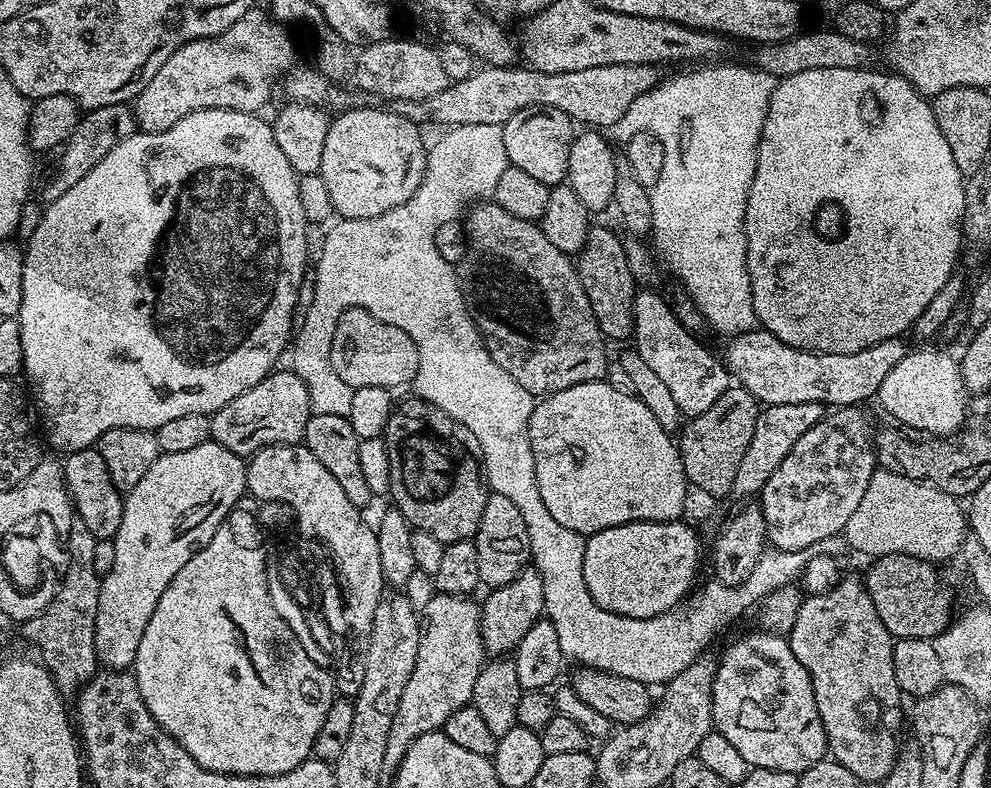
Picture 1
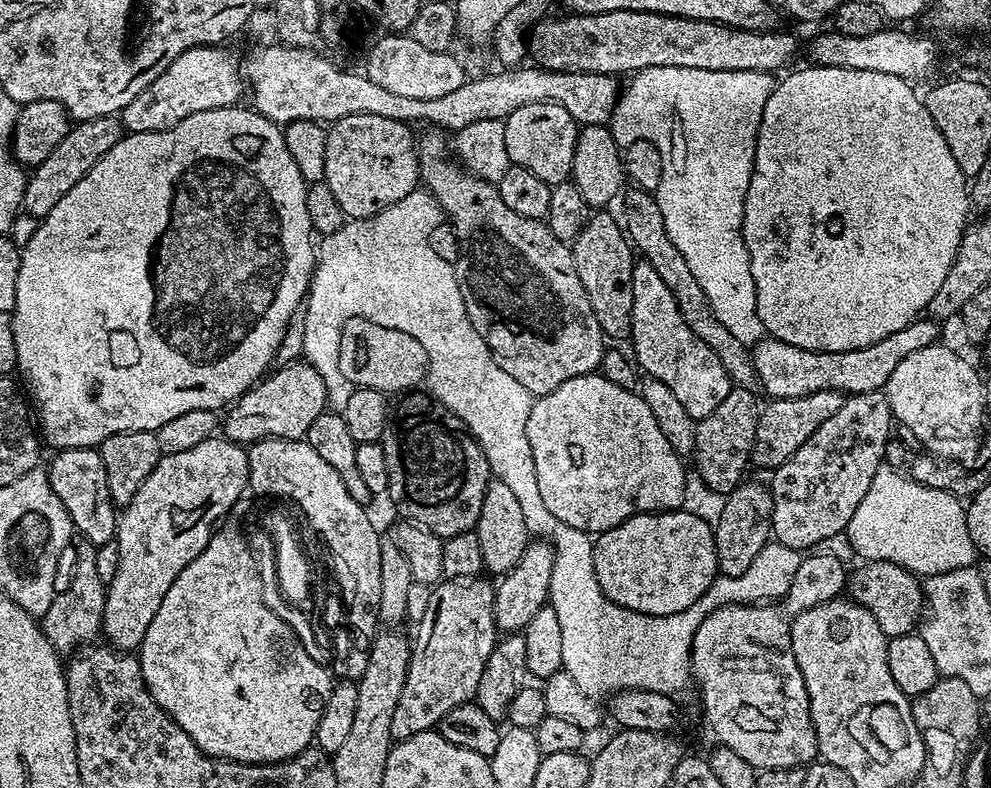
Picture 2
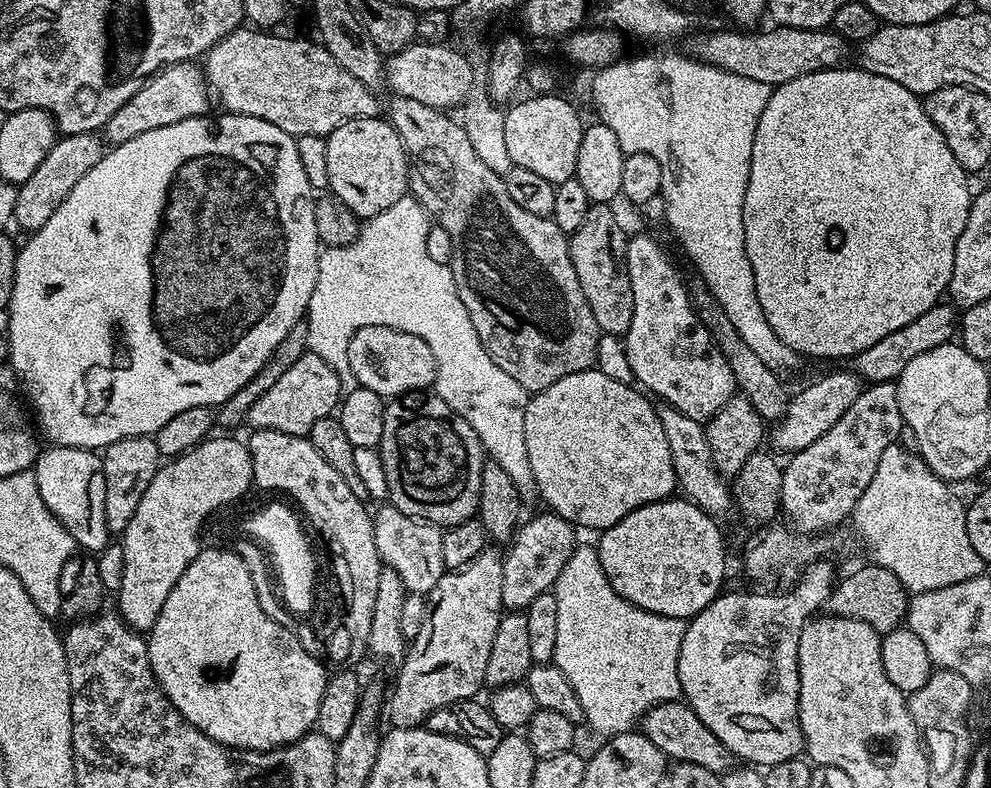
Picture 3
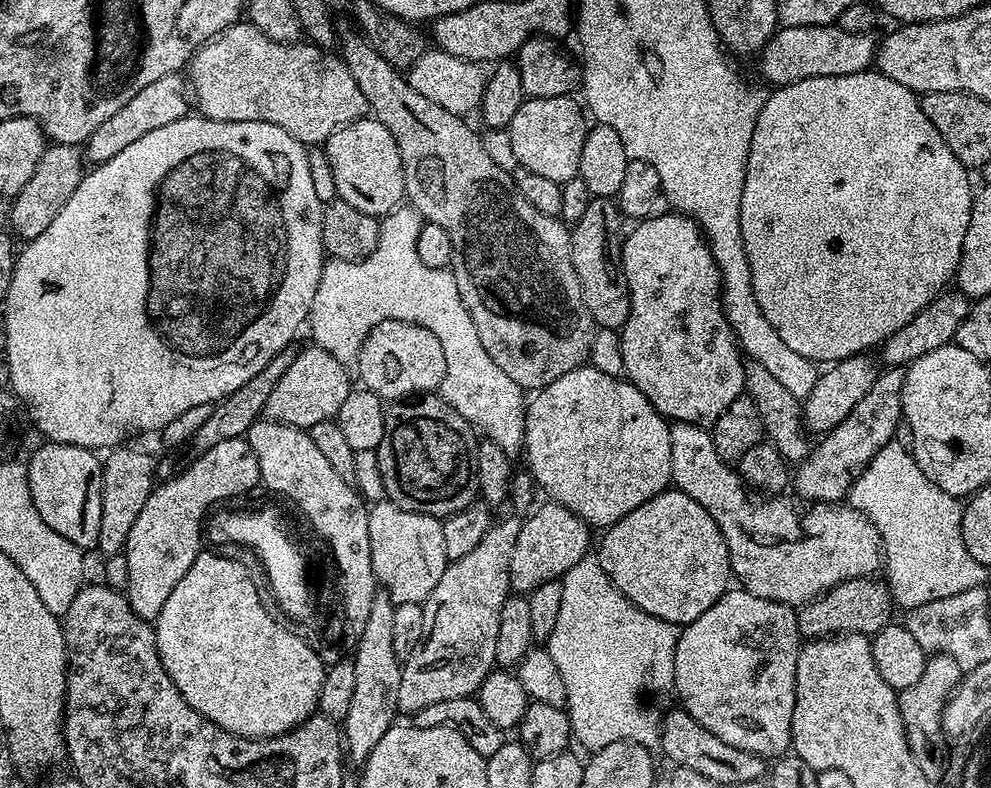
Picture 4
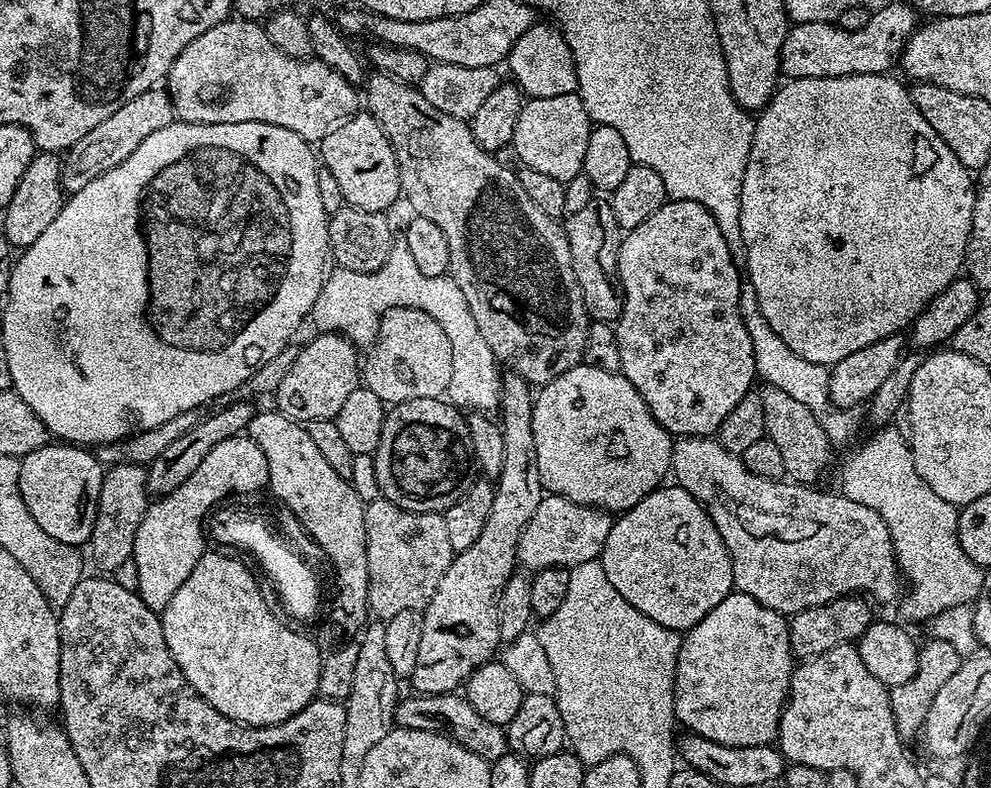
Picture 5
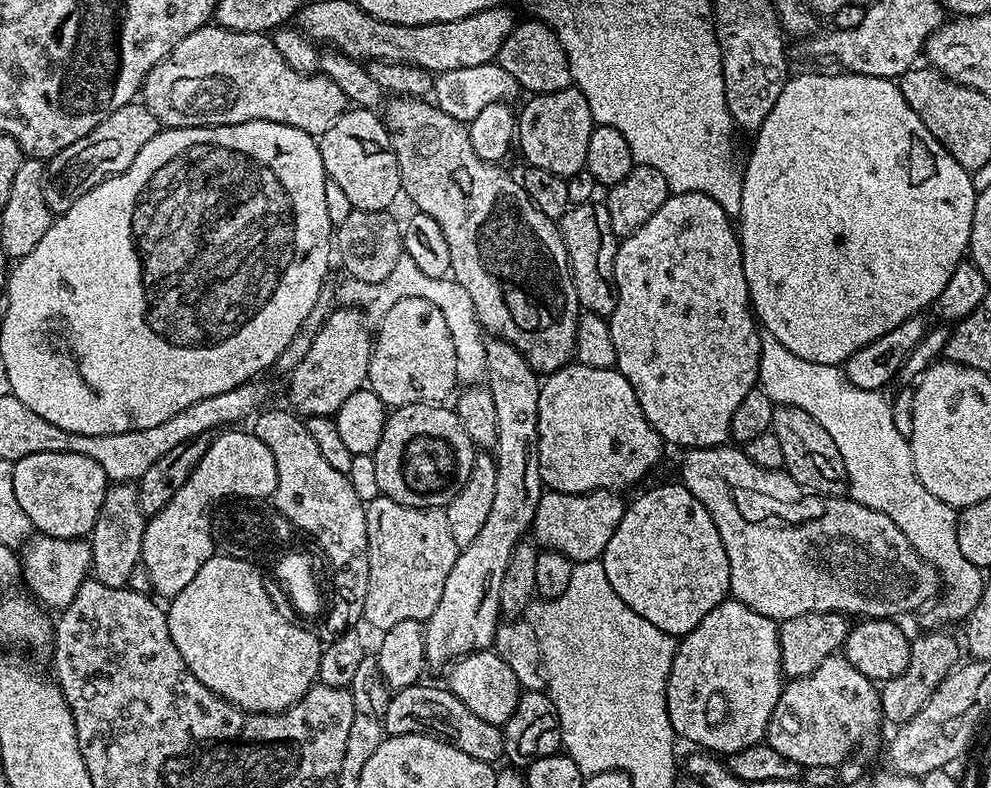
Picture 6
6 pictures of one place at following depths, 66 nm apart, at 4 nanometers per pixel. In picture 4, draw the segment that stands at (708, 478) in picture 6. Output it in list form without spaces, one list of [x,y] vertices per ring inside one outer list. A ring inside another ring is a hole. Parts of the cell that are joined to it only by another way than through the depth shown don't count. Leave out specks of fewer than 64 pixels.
[[[698,424],[671,425],[670,466],[672,484],[694,498],[694,502],[698,502],[698,506],[702,506],[702,510],[706,510],[706,514],[714,518],[718,530],[722,530],[730,554],[732,575],[738,581],[739,587],[754,593],[758,598],[803,606],[850,578],[875,577],[879,568],[881,571],[880,535],[864,512],[844,502],[816,502],[808,506],[810,508],[800,516],[799,506],[794,501],[787,500],[787,495],[776,494],[765,498],[763,495],[753,494],[740,477],[739,471],[729,461],[724,460],[722,454],[718,454],[711,431],[707,427]]]

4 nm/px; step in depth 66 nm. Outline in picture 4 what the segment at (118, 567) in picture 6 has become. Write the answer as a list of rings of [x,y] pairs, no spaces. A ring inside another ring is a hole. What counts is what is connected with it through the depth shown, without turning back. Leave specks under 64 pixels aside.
[[[117,446],[102,460],[102,526],[98,530],[98,548],[104,551],[105,557],[123,553],[124,543],[126,538],[130,538],[134,521],[138,519],[142,506],[146,506],[146,498],[150,498],[158,480],[154,456],[152,460],[150,453],[128,447],[132,446]]]

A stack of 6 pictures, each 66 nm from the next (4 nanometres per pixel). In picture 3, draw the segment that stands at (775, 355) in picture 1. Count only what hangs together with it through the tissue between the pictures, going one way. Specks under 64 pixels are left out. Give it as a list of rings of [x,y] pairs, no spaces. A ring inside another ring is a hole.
[[[941,302],[930,306],[926,314],[918,314],[914,322],[902,326],[902,330],[894,330],[894,334],[886,334],[879,342],[874,342],[870,350],[862,350],[862,354],[851,357],[850,368],[869,385],[876,383],[896,382],[906,366],[914,358],[934,347],[949,343],[958,332],[958,312],[951,303]]]

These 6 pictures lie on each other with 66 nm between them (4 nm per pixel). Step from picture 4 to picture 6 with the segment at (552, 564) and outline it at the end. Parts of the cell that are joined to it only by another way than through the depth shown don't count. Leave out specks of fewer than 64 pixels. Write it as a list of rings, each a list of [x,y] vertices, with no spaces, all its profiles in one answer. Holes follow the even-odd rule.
[[[616,490],[584,494],[545,491],[532,519],[531,535],[541,549],[561,552],[574,562],[600,560],[606,550],[606,542],[610,542],[614,530],[618,530],[618,522],[622,522],[626,500],[620,496],[623,495]]]

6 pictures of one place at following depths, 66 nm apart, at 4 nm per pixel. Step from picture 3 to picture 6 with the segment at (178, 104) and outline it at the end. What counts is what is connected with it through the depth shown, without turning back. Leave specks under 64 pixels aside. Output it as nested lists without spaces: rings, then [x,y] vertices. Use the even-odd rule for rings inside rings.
[[[133,102],[114,110],[86,138],[78,138],[74,146],[66,146],[58,154],[54,154],[46,164],[46,179],[44,182],[44,201],[53,214],[59,214],[70,210],[70,206],[82,194],[94,190],[107,176],[117,176],[119,172],[125,172],[138,158],[138,150],[150,142],[162,130],[161,122],[154,118],[154,114],[143,102]]]

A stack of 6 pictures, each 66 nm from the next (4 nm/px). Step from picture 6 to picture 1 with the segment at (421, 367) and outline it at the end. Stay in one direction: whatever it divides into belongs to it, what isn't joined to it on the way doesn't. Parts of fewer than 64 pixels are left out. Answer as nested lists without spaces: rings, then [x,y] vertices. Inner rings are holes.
[[[357,306],[347,308],[338,318],[330,362],[338,378],[342,378],[342,382],[354,390],[362,386],[382,386],[397,390],[418,376],[420,351],[406,330],[374,318],[367,307]]]

